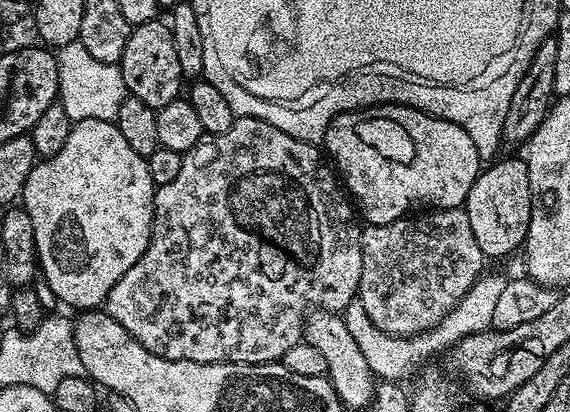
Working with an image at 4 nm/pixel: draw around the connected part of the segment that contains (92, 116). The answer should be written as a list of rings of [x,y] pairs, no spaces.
[[[74,40],[68,46],[57,49],[58,57],[58,98],[64,106],[64,114],[72,122],[79,120],[112,120],[127,98],[122,69],[119,65],[99,62],[84,50],[81,42]]]

